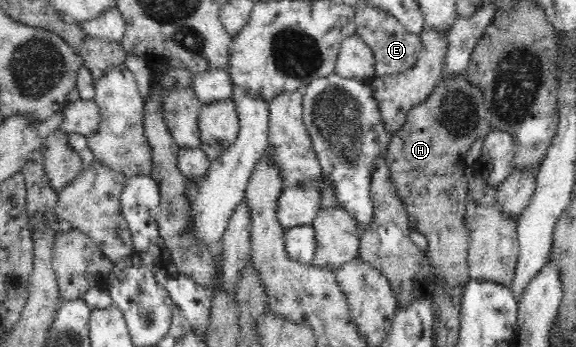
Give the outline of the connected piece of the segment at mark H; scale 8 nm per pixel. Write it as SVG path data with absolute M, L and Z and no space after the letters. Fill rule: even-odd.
M447 66L442 69L442 77L425 101L413 106L408 111L403 127L392 136L392 141L385 153L396 194L402 199L408 213L410 227L422 233L428 239L427 254L434 275L446 287L462 289L469 283L467 256L469 232L465 227L467 199L467 179L465 178L466 157L477 139L485 139L493 127L489 125L487 106L483 93L471 84L466 74L450 77Z

